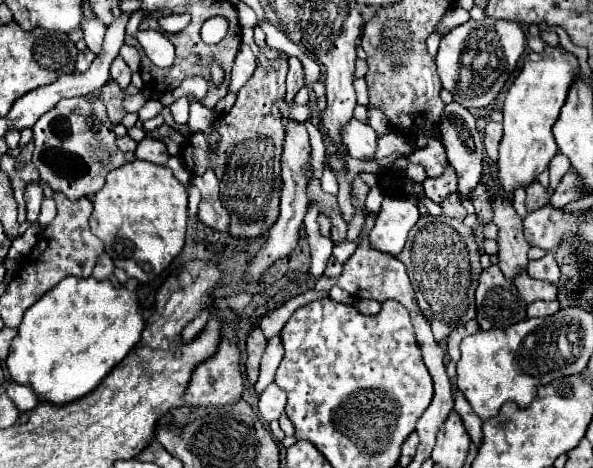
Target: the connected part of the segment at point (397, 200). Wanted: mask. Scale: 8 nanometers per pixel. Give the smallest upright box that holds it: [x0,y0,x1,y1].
[369,194,419,256]

